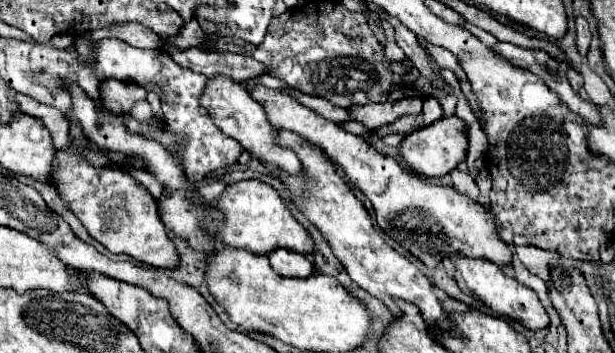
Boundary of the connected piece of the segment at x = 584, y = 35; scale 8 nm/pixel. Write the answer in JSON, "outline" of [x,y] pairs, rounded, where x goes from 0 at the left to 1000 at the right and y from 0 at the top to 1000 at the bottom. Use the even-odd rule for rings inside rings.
{"outline":[[[938,48],[935,65],[938,65],[938,139],[941,139],[945,156],[954,156],[954,139],[958,139],[958,122],[961,122],[958,65],[954,65],[951,48]]]}

